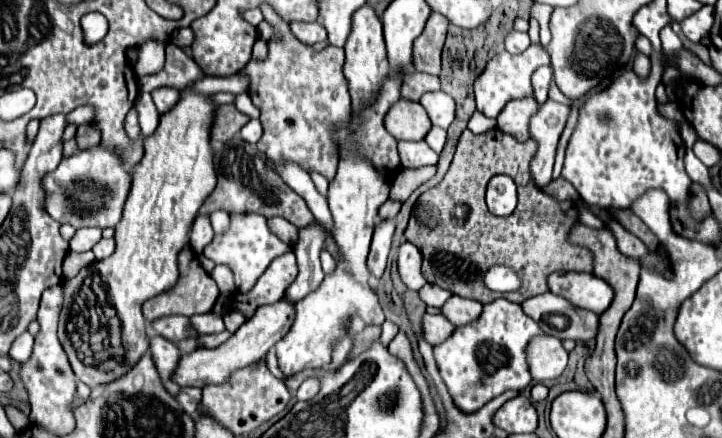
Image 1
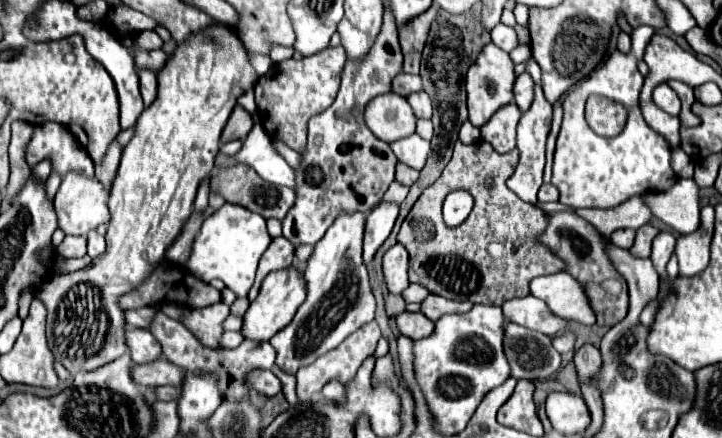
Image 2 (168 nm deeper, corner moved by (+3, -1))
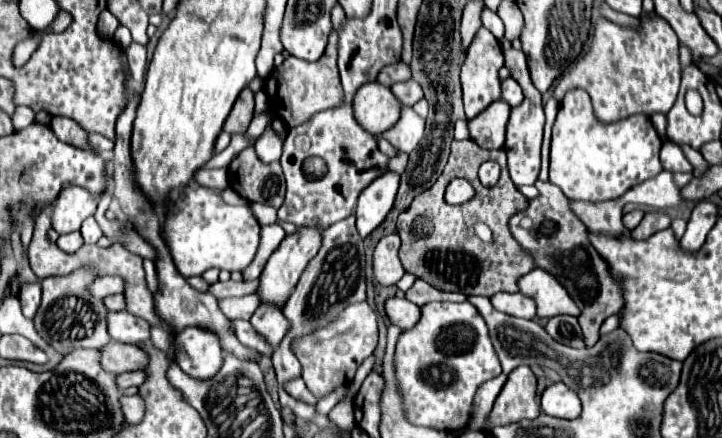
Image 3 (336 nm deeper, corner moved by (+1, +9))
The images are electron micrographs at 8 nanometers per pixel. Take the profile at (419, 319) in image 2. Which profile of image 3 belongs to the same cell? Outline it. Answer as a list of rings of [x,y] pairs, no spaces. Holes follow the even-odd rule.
[[[399,297],[387,299],[385,311],[387,311],[391,323],[401,329],[411,329],[421,319],[421,307],[417,307],[415,303],[411,303],[407,299],[399,299]]]

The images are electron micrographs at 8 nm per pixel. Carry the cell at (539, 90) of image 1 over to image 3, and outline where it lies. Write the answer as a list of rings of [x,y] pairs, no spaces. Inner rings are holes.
[[[513,77],[503,81],[503,97],[501,99],[505,99],[513,107],[517,107],[523,101],[523,89],[521,89],[521,85]]]

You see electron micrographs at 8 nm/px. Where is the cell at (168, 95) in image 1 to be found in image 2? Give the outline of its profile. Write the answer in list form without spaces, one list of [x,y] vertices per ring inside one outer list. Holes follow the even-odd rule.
[[[137,71],[137,75],[139,75],[143,103],[145,103],[145,107],[149,107],[149,103],[153,103],[155,95],[157,95],[157,77],[153,71]]]

